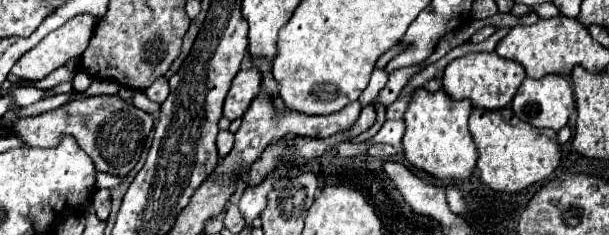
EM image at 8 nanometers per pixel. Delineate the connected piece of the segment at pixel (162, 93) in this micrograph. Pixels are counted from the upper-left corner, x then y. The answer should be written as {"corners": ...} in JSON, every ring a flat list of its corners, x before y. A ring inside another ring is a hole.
{"corners":[[156,78,156,82,146,90,148,98,162,104,168,96,168,80,166,78]]}

